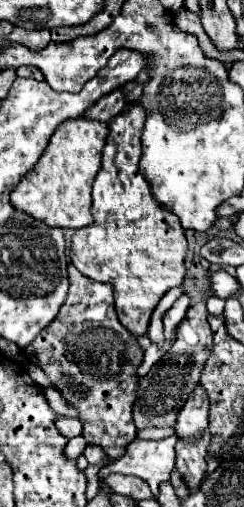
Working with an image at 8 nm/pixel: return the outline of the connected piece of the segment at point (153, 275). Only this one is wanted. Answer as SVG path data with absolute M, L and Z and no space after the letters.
M131 104L111 124L105 144L101 170L93 184L93 226L76 230L71 246L73 266L95 282L113 286L115 310L119 322L133 334L147 334L147 326L157 302L163 294L179 286L185 278L187 240L181 222L175 214L161 210L149 194L149 184L139 174L141 158L141 126L145 124L145 110Z

